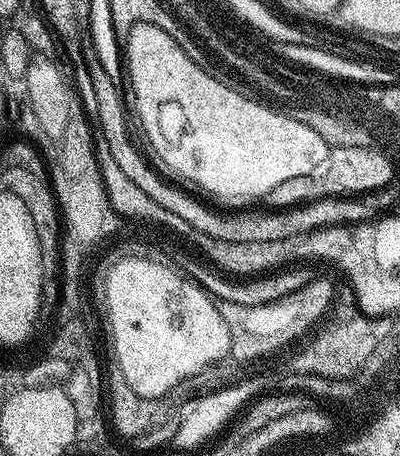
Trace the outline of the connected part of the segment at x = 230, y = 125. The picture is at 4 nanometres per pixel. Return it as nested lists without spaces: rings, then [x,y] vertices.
[[[137,22],[123,40],[123,62],[127,67],[127,82],[133,85],[133,102],[137,105],[137,118],[153,145],[153,150],[178,174],[194,182],[201,190],[217,198],[264,199],[275,184],[307,176],[323,164],[331,147],[313,128],[296,118],[270,111],[264,105],[244,99],[231,88],[213,79],[183,52],[179,44],[154,23]]]

